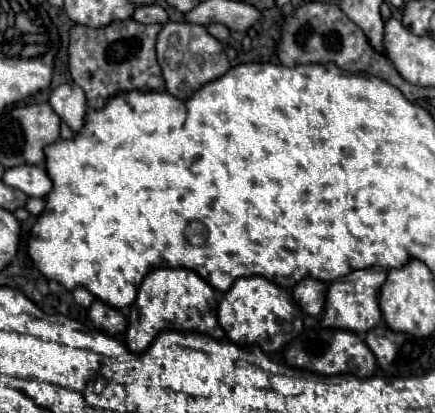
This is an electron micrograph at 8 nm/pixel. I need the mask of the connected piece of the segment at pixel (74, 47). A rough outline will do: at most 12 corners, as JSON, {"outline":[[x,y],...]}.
{"outline":[[161,25],[69,29],[69,73],[89,109],[163,91]]}

